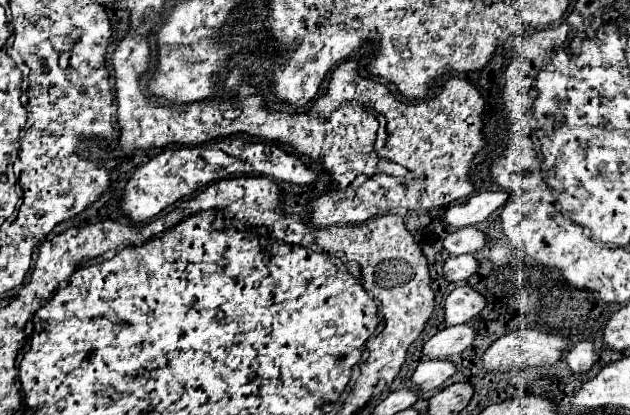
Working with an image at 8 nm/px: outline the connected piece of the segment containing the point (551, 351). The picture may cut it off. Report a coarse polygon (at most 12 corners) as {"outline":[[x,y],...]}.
{"outline":[[540,330],[498,338],[480,358],[484,372],[552,366],[568,338]]}

